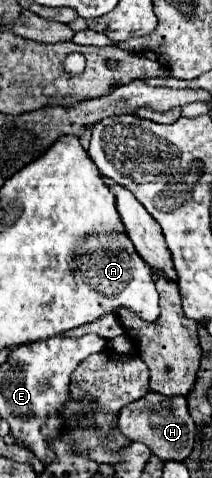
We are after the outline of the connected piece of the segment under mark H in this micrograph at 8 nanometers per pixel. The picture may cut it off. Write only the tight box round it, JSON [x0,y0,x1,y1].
[119,392,195,462]

